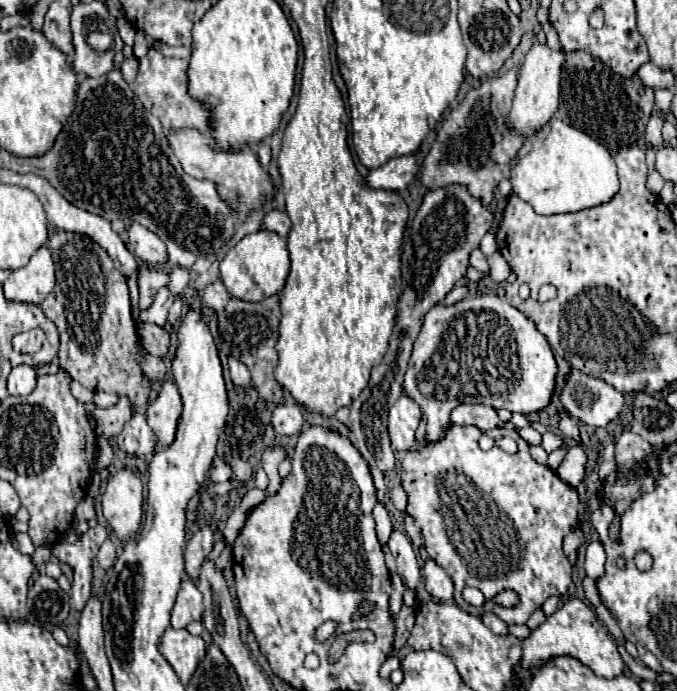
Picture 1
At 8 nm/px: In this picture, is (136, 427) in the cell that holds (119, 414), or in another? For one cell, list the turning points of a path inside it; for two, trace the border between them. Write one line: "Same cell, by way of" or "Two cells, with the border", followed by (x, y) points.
Two cells, with the border (118, 437), (118, 435), (122, 432), (123, 426), (130, 420), (130, 417), (132, 417), (133, 412), (135, 410)

